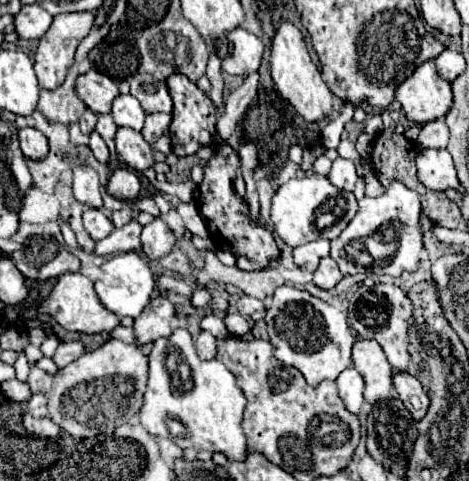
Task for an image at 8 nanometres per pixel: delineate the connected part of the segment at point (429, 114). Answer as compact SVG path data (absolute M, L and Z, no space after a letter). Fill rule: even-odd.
M429 61L417 67L417 71L397 87L395 99L411 123L425 125L447 115L451 109L451 83L441 79L435 71L435 63Z

